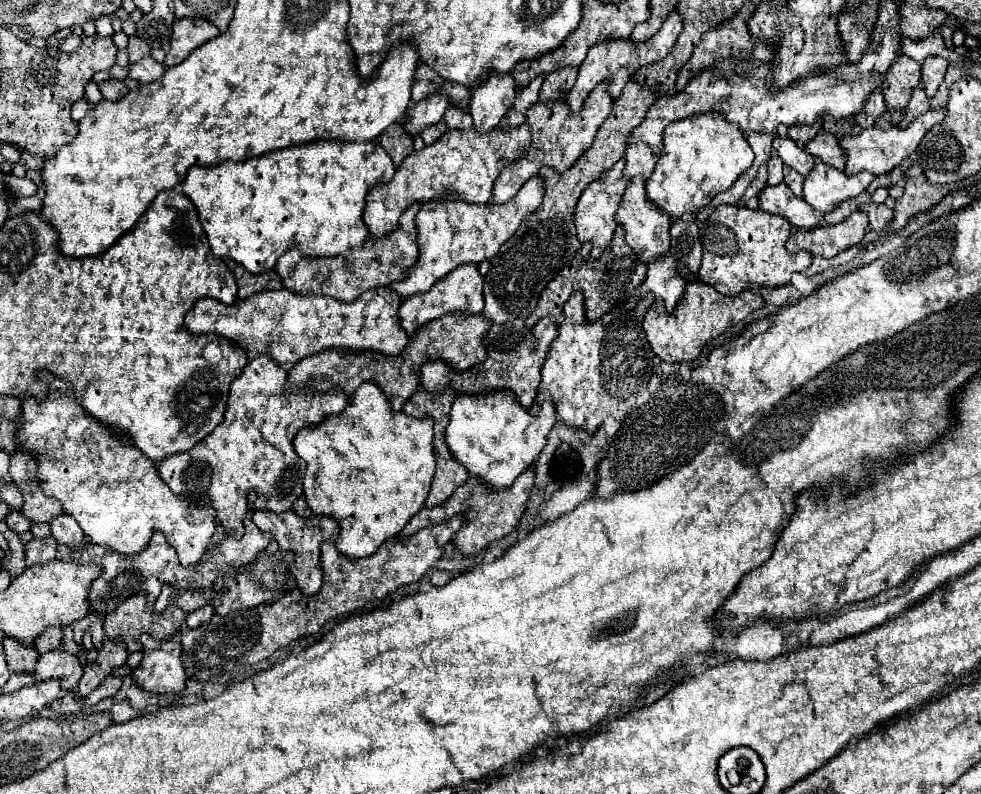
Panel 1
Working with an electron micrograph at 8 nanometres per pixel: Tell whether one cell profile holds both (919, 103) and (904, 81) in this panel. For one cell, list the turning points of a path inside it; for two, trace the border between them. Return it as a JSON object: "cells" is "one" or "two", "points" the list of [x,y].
{"cells":"two","points":[[903,111],[905,111],[906,106],[908,106],[909,104],[910,98],[912,97],[912,92],[916,88],[921,87]]}

